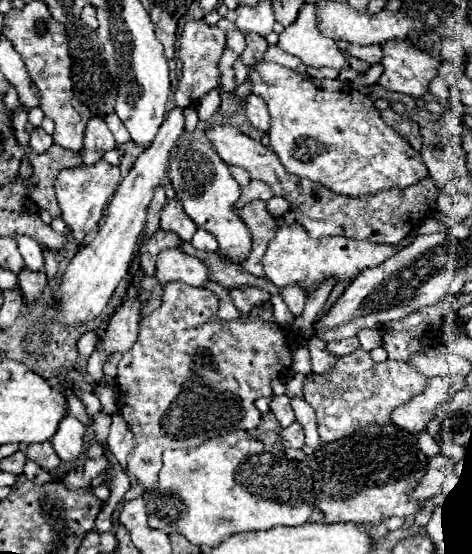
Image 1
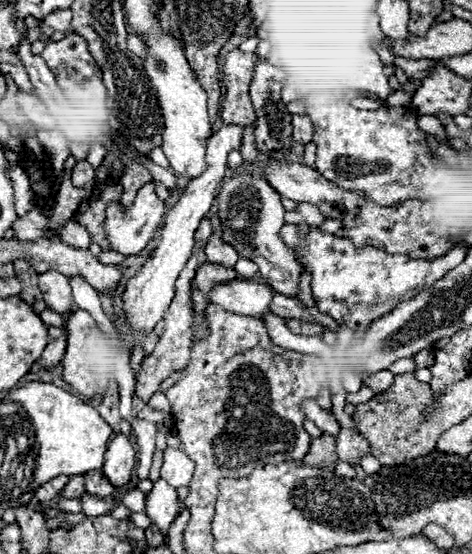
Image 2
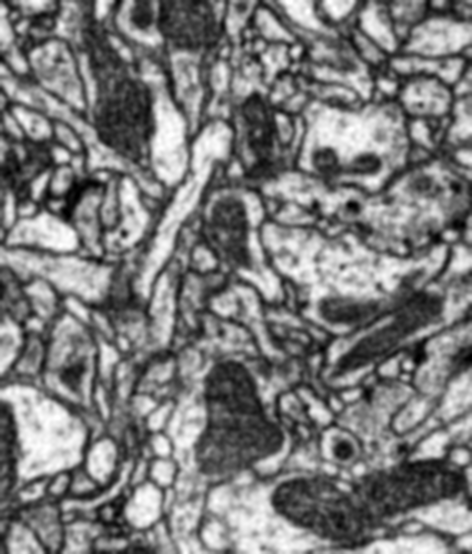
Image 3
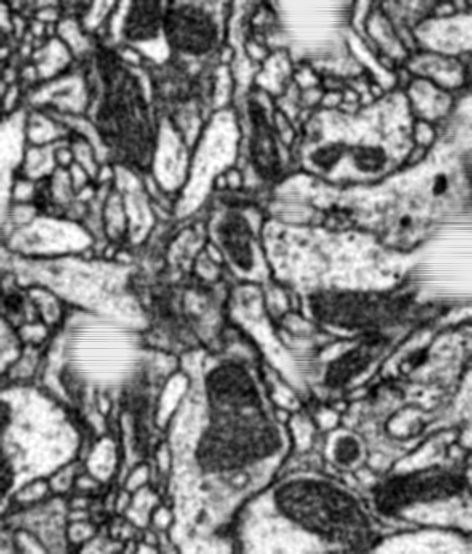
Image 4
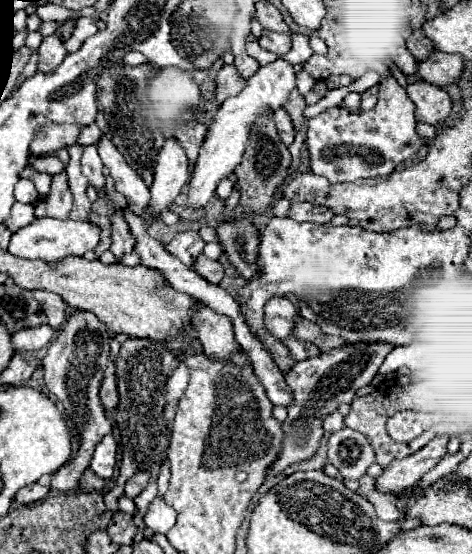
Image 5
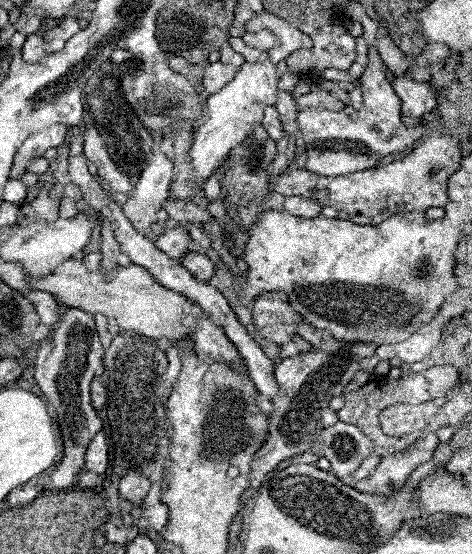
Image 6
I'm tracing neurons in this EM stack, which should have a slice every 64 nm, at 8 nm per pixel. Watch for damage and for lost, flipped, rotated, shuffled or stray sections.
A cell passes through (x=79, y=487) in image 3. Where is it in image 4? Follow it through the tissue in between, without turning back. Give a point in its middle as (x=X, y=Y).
(x=85, y=484)

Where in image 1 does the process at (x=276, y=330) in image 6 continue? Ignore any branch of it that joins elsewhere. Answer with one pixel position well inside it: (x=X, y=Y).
(x=204, y=186)

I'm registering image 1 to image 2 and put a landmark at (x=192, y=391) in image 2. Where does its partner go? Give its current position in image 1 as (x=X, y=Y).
(x=142, y=364)

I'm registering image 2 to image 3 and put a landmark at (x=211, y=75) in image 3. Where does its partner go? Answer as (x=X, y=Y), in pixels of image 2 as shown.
(x=230, y=74)

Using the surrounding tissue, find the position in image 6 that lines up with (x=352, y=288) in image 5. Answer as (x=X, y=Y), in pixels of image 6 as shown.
(x=341, y=281)

